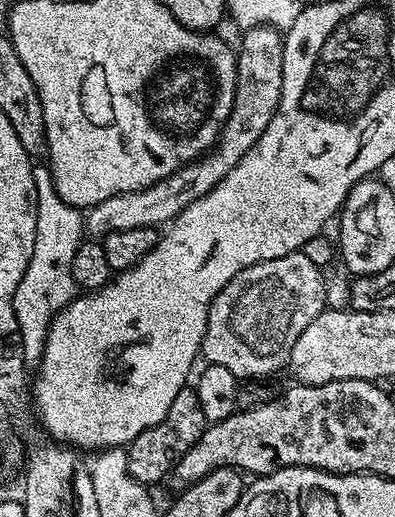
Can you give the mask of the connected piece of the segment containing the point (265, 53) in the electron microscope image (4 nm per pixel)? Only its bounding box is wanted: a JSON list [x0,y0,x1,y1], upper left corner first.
[86,24,284,236]

